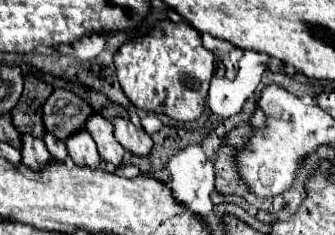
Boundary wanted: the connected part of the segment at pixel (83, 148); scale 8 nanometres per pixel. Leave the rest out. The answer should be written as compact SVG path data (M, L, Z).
M80 129L78 133L70 135L70 139L66 139L66 147L68 147L68 155L74 159L76 165L90 165L92 169L100 165L96 143L86 129Z

